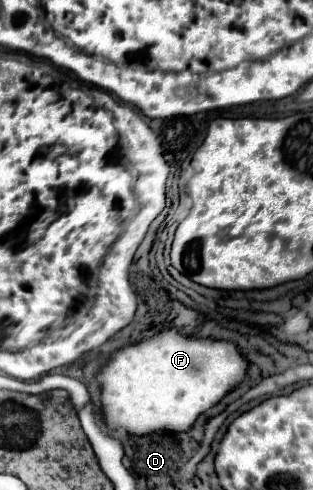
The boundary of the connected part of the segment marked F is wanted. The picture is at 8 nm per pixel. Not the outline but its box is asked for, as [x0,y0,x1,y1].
[98,329,248,435]

